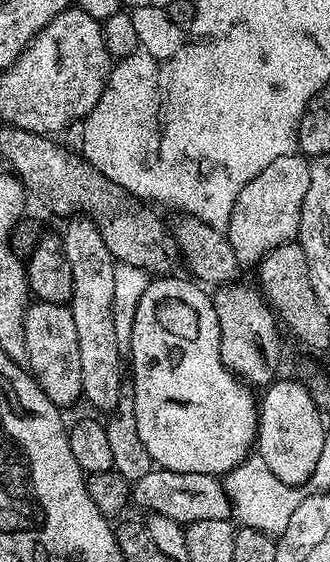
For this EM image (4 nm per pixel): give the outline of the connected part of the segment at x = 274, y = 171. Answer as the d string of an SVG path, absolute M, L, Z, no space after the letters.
M299 153L278 156L268 167L262 168L234 200L226 227L226 237L241 267L255 267L265 254L274 248L293 241L300 232L302 200L310 188L310 162Z

